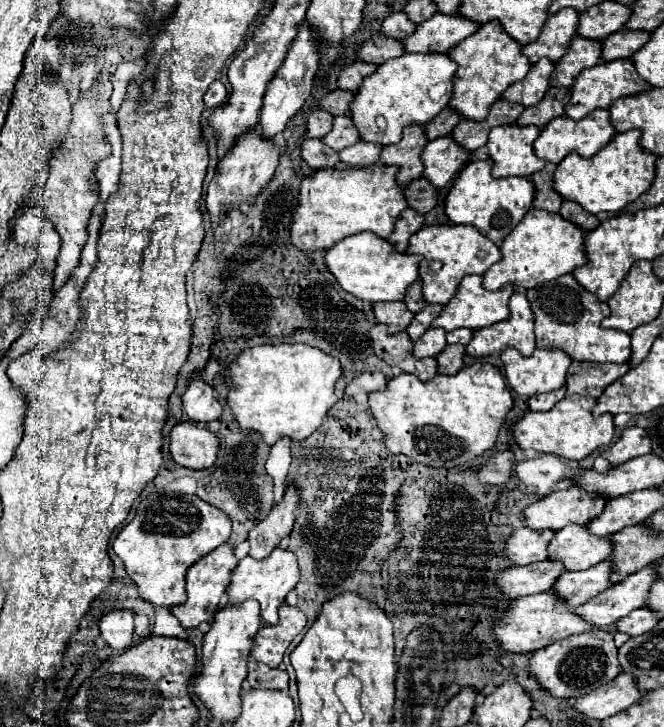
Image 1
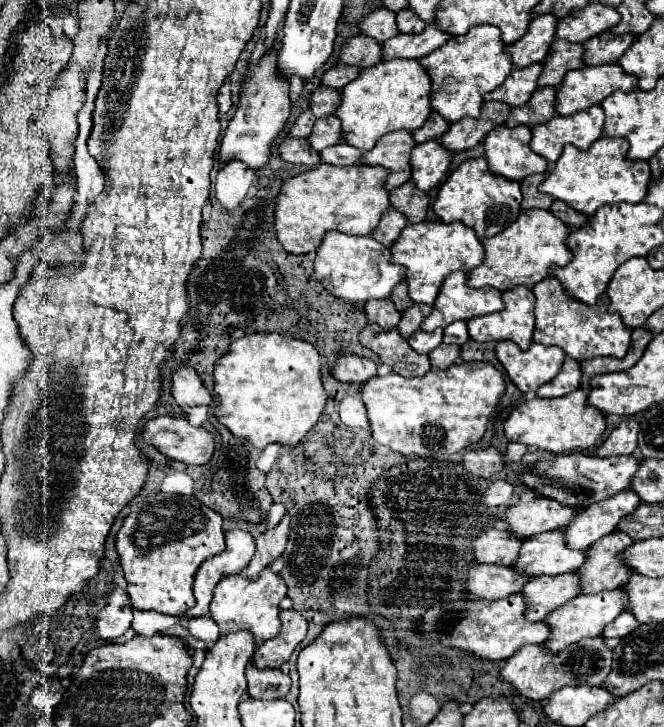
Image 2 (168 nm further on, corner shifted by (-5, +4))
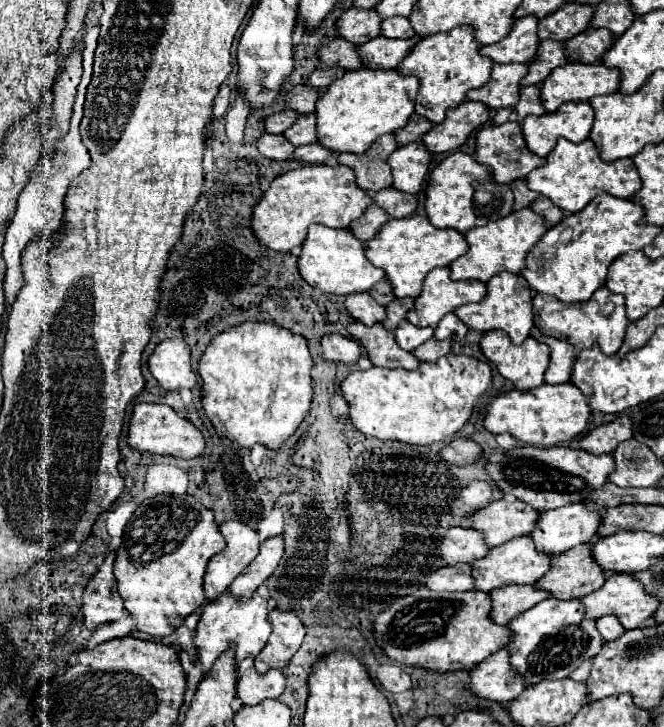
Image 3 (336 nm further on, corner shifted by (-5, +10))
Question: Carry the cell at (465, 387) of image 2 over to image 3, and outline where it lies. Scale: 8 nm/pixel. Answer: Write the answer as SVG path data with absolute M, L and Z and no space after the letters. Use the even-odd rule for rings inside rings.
M449 354L443 356L437 362L421 362L419 370L409 372L409 370L389 370L389 368L377 368L373 366L371 370L357 370L351 372L343 384L343 396L351 406L351 422L355 424L357 430L361 430L367 436L375 436L379 440L399 440L407 444L433 444L441 442L449 436L455 436L471 418L475 402L479 396L491 386L493 376L491 376L491 366L483 360L471 358L471 356L457 356Z

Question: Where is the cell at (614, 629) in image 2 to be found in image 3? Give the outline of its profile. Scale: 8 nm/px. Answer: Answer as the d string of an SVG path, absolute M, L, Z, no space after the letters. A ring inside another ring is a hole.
M609 614L609 616L601 616L597 620L597 630L601 632L603 640L617 640L617 636L621 636L625 632L625 628L621 626L621 622L617 620L617 616Z

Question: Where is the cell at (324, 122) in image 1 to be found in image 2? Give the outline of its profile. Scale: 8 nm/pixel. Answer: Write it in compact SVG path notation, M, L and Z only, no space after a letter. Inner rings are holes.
M305 110L293 124L289 136L295 136L295 138L307 138L313 130L313 122L315 122L315 116L311 114L311 110Z

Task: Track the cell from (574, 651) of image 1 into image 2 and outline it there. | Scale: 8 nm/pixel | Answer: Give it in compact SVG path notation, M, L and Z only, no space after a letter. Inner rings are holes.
M585 638L577 644L567 646L561 654L549 654L543 646L521 646L511 658L505 660L503 668L499 670L499 676L503 682L509 682L515 686L515 690L529 698L529 700L543 700L551 692L563 688L563 686L601 686L605 676L611 672L613 652L603 644L603 638Z

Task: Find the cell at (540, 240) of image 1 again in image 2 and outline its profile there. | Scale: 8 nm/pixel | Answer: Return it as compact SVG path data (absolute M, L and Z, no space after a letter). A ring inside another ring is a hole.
M523 210L519 218L509 224L501 234L481 240L485 248L485 260L481 266L467 272L467 286L483 288L491 286L497 290L507 290L511 286L533 288L537 282L549 276L549 266L565 266L573 254L565 246L569 228L555 218L549 210Z

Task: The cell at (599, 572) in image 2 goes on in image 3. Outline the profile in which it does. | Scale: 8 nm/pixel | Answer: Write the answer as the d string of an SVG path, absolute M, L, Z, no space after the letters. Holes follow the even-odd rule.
M579 544L559 556L553 556L553 568L539 580L541 588L549 588L549 592L553 592L553 596L561 598L561 600L581 598L581 596L587 596L589 592L595 592L597 588L601 588L603 582L607 580L607 572L595 562L591 548L593 548L593 544Z

